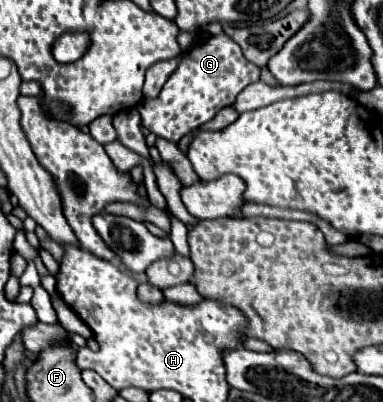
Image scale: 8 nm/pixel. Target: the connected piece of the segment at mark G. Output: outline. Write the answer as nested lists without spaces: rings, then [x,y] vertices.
[[[214,35],[206,43],[194,45],[186,57],[178,63],[174,73],[164,83],[160,95],[156,99],[144,99],[138,105],[138,111],[142,115],[142,125],[154,131],[154,135],[160,135],[172,143],[176,143],[182,135],[202,127],[214,115],[228,105],[234,105],[238,93],[260,79],[260,69],[240,59],[240,45],[232,41],[228,35]]]

